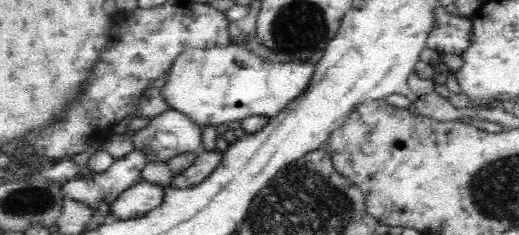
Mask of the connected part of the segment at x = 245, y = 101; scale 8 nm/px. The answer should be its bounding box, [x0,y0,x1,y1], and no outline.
[159,46,314,127]

